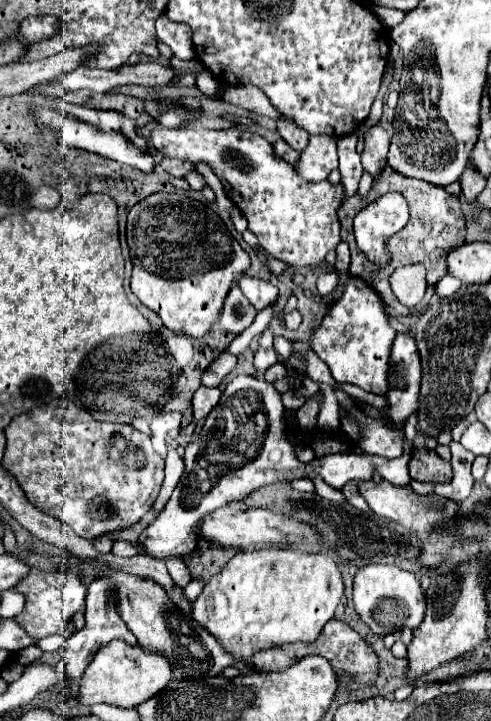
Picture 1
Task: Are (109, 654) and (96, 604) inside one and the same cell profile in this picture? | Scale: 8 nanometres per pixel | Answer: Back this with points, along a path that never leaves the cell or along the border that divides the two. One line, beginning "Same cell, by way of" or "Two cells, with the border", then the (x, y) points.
Two cells, with the border (79, 682), (86, 667), (92, 662), (94, 655), (104, 645), (115, 640), (122, 640), (131, 644), (132, 647), (139, 646)

